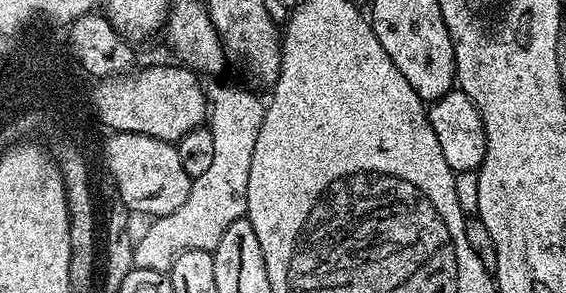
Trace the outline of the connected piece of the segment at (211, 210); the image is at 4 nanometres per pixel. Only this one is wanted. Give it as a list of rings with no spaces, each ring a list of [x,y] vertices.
[[[213,84],[207,88],[207,124],[215,138],[215,159],[204,174],[192,177],[193,189],[187,194],[187,202],[171,214],[158,216],[145,233],[136,237],[133,245],[135,268],[155,270],[168,274],[173,268],[175,258],[187,250],[212,252],[219,246],[223,234],[231,222],[242,219],[247,213],[247,178],[251,174],[251,154],[255,154],[255,142],[259,138],[259,126],[263,126],[266,105],[253,92],[244,92],[233,84]]]

